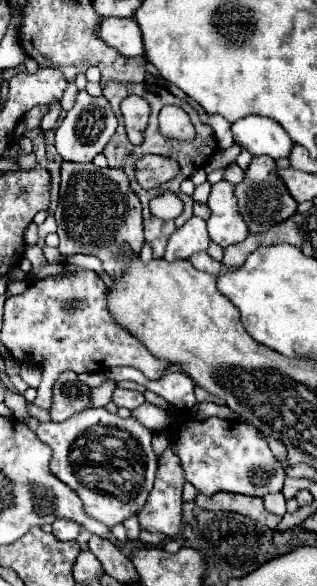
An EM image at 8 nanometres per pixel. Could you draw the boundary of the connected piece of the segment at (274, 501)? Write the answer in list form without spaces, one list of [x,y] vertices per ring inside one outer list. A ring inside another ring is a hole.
[[[282,492],[266,494],[264,496],[264,504],[266,504],[266,510],[272,512],[272,514],[278,514],[278,516],[286,514],[286,498],[284,498]]]

